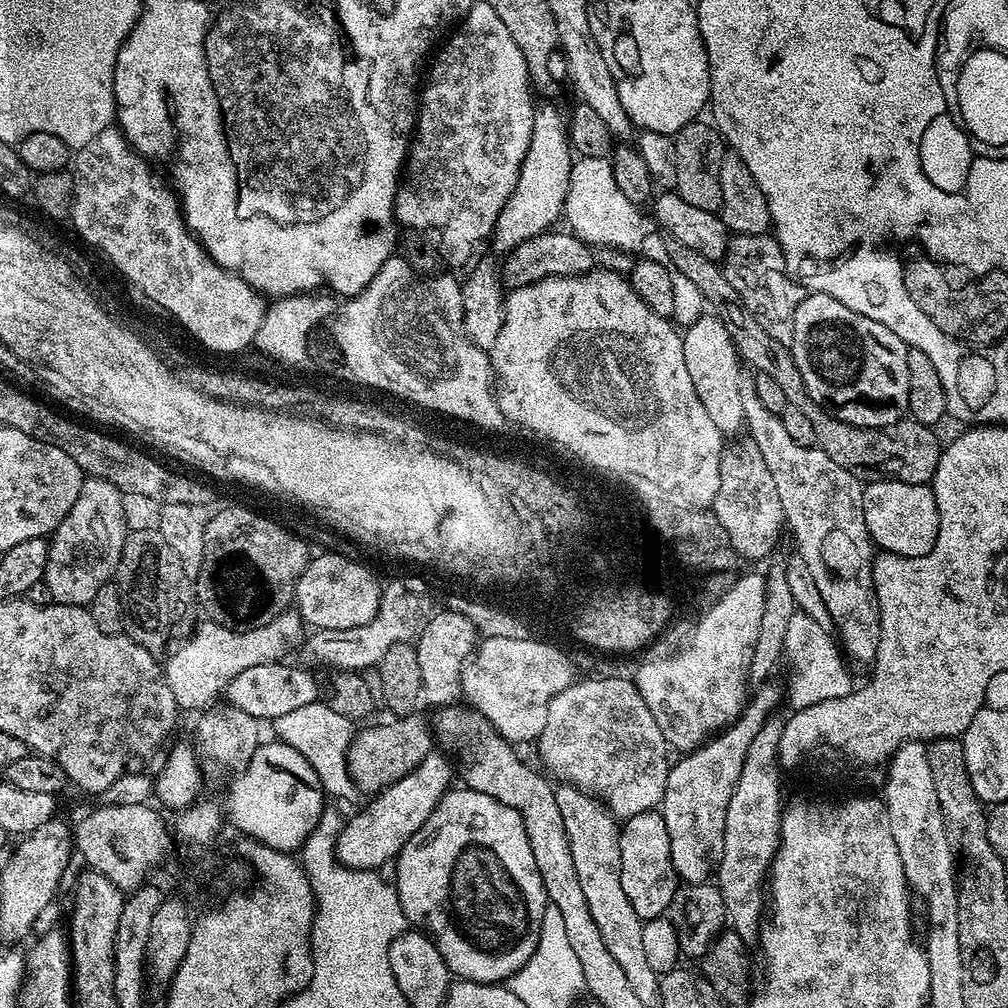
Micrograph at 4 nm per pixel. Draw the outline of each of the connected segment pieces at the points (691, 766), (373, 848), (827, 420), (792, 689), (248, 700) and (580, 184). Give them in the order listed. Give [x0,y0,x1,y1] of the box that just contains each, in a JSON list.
[[662,687,776,886],[336,760,446,870],[719,293,942,484],[783,610,854,709],[226,662,320,722],[566,157,644,248]]

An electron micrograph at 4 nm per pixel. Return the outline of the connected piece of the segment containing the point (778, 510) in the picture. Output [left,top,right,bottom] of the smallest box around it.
[712,446,784,558]

